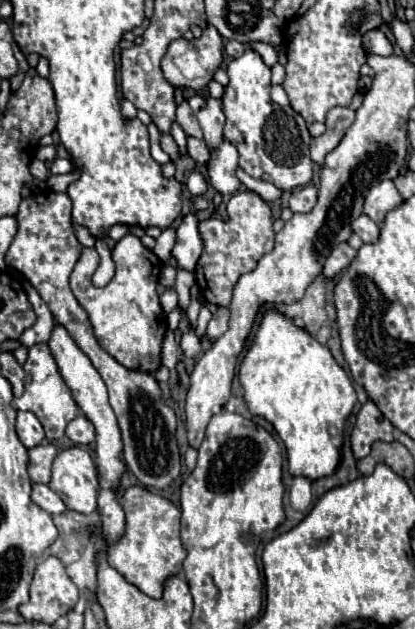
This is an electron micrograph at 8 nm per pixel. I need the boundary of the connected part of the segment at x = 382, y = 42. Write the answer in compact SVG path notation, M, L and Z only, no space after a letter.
M381 29L367 31L365 39L363 39L363 47L365 47L367 53L373 53L373 55L383 55L383 57L393 55L393 45Z

